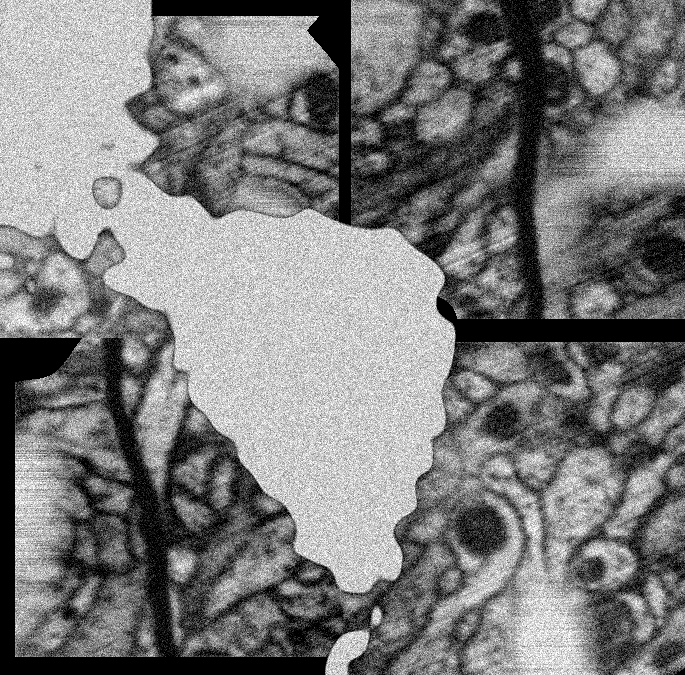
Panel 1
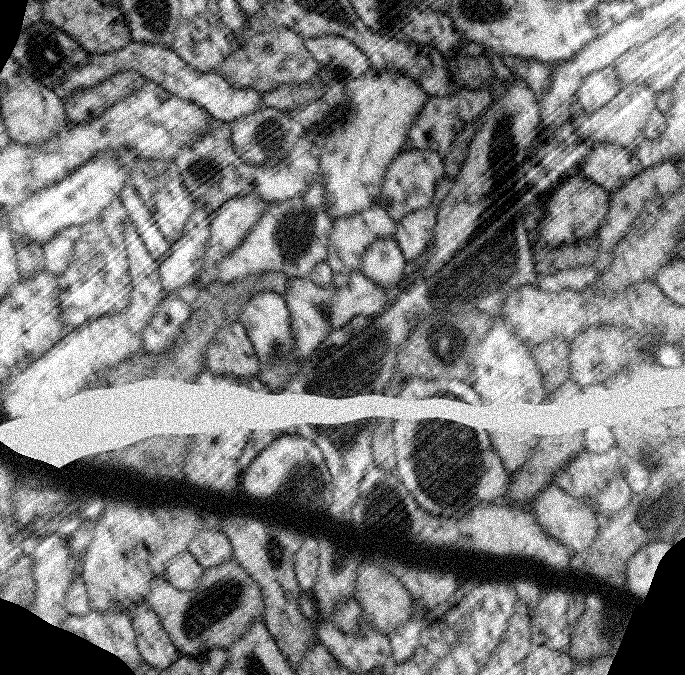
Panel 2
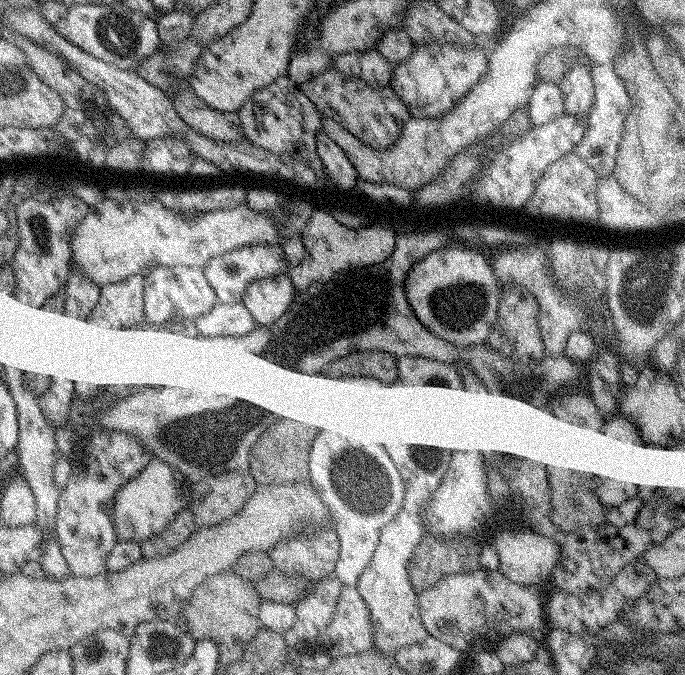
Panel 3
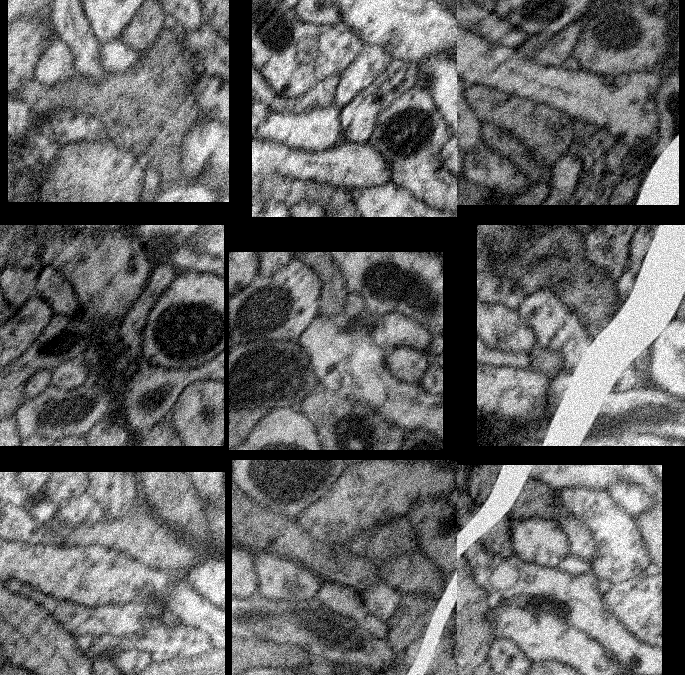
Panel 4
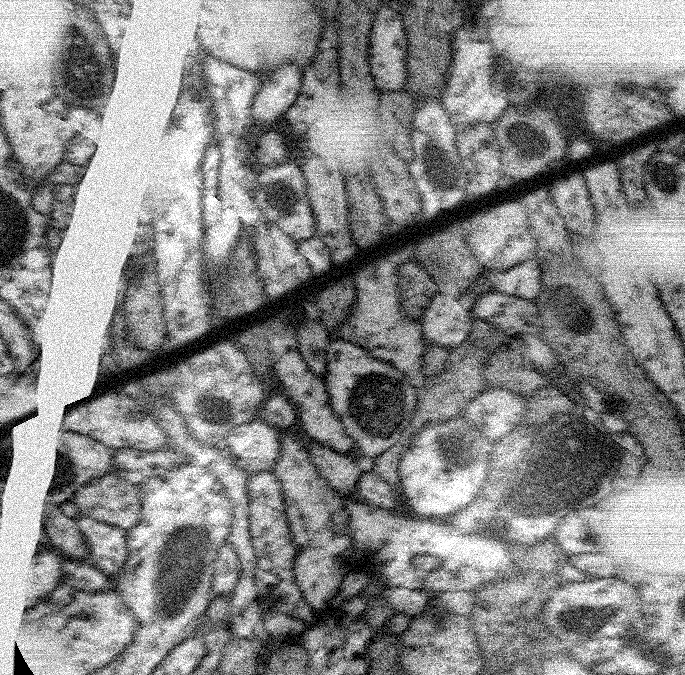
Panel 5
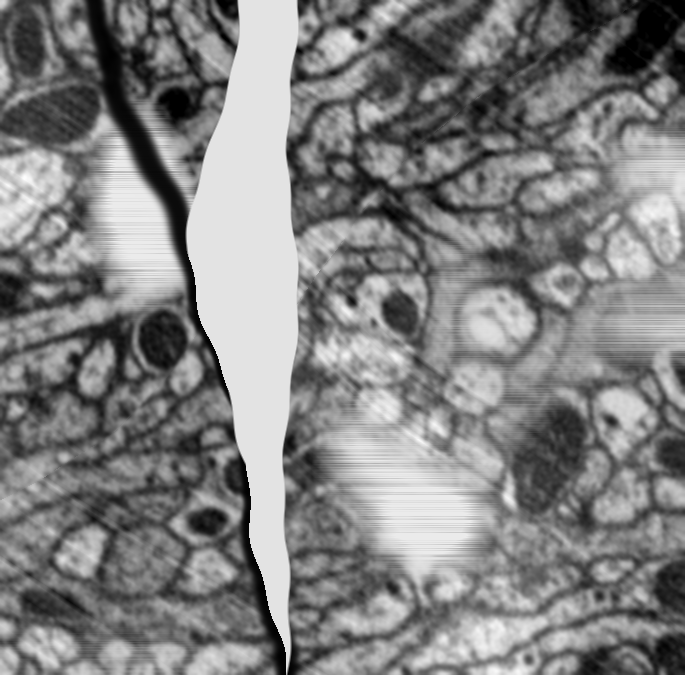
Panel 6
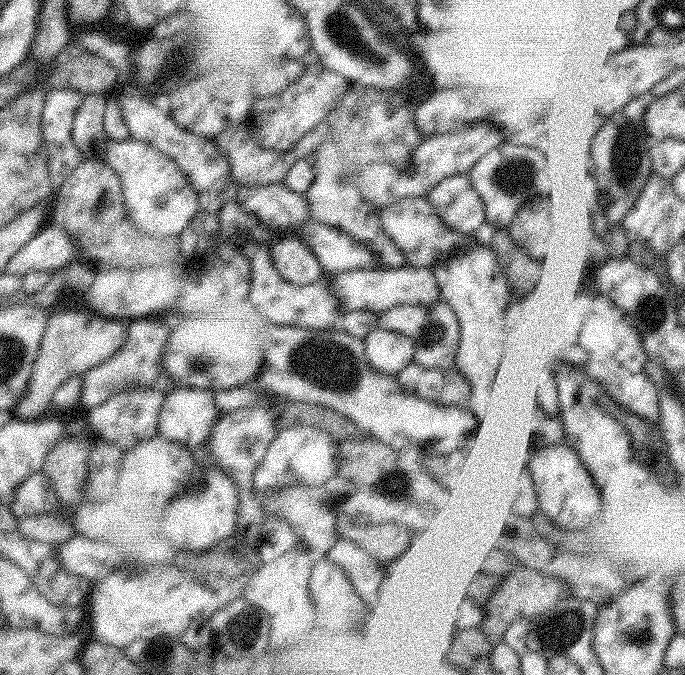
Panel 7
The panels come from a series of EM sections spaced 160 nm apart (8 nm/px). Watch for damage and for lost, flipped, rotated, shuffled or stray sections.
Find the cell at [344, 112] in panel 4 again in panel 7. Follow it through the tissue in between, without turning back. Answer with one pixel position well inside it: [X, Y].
[371, 124]

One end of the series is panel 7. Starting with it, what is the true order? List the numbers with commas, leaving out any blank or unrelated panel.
7, 3, 2, 4, 5, 6, 1

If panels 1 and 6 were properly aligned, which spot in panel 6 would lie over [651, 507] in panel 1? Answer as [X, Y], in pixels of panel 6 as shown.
[527, 670]

